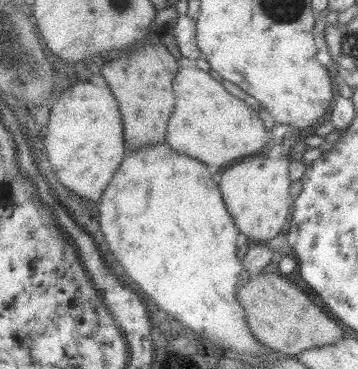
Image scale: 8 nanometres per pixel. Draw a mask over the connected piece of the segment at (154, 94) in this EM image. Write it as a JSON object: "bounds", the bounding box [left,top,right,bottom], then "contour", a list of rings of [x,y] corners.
{"bounds":[102,42,181,152],"contour":[[[144,42],[140,48],[132,48],[130,55],[122,55],[102,66],[102,76],[118,100],[126,152],[166,142],[168,119],[176,102],[173,82],[181,65],[166,48]]]}

